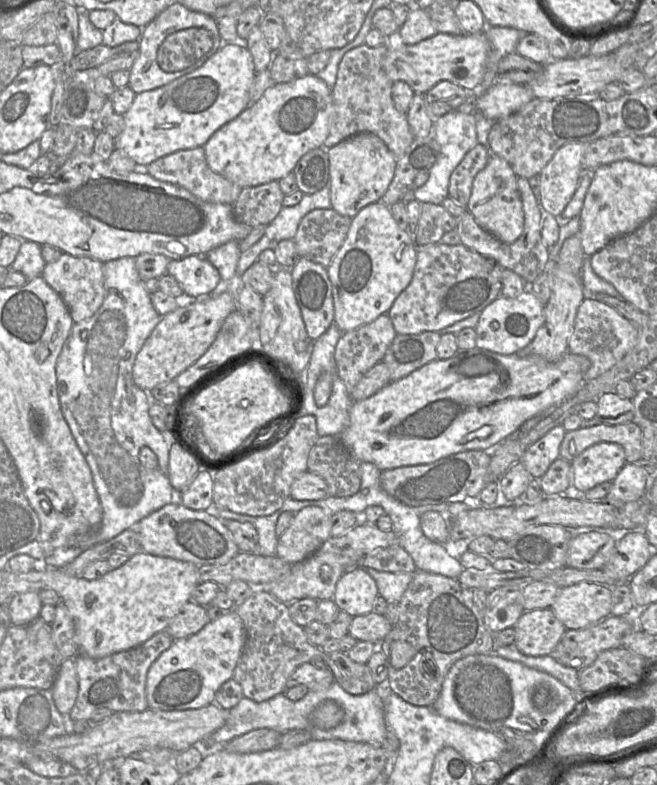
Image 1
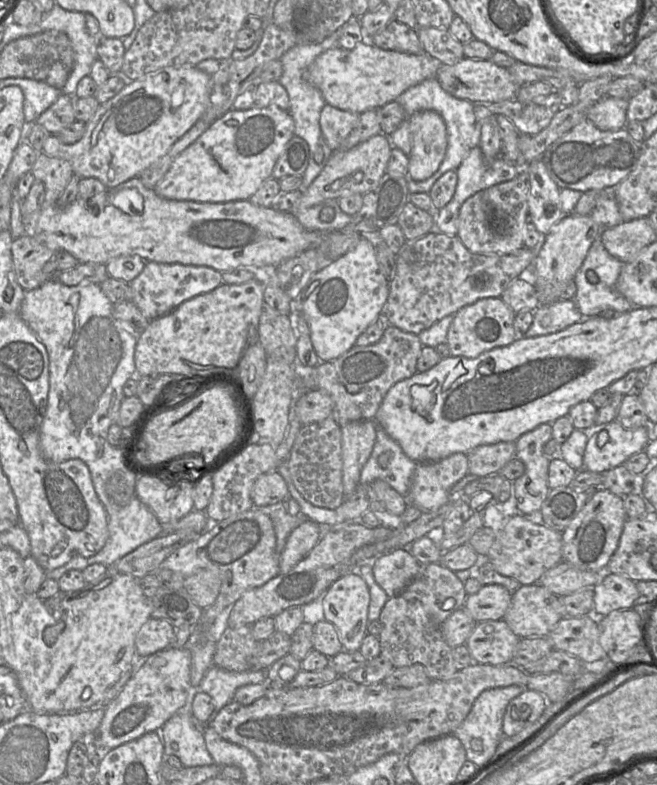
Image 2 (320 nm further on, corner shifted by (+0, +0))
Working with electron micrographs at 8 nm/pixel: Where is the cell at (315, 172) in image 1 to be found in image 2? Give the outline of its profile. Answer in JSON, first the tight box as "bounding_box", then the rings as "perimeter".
{"bounding_box":[272,135,310,180],"perimeter":[[[294,135],[279,156],[272,171],[272,178],[280,180],[287,176],[303,176],[309,159],[310,150],[307,142]]]}

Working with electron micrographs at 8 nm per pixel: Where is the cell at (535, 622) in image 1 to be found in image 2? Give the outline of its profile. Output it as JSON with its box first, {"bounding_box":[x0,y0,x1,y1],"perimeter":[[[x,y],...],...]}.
{"bounding_box":[465,619,520,665],"perimeter":[[[501,619],[477,623],[465,645],[475,663],[502,665],[512,662],[520,639]]]}

